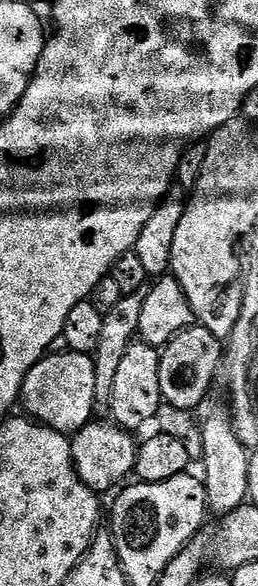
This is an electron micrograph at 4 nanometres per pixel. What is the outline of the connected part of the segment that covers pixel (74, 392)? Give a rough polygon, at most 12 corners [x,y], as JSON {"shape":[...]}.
{"shape":[[44,355],[21,404],[30,419],[74,434],[92,423],[95,361]]}

